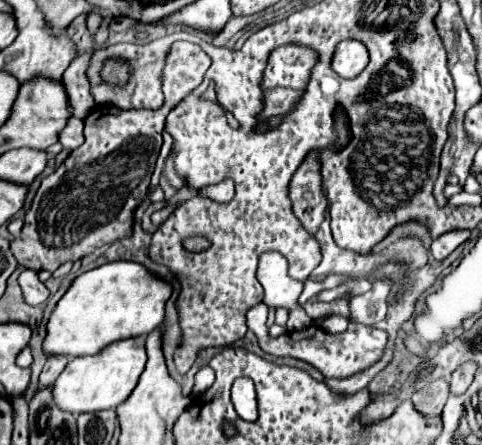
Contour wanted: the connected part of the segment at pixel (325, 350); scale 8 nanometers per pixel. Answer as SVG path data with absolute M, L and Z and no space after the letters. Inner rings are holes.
M264 303L255 305L247 311L246 322L248 329L257 336L261 350L271 356L277 356L277 358L291 356L291 358L303 360L303 362L315 366L325 378L355 376L355 374L367 370L371 364L375 364L375 360L381 360L381 356L383 356L385 342L381 340L381 334L375 328L369 328L363 324L349 324L349 328L341 334L327 334L327 332L323 332L321 326L313 324L305 330L293 330L293 332L285 332L277 338L269 338L266 325L268 309Z

